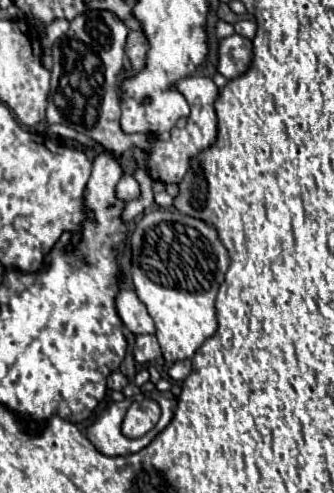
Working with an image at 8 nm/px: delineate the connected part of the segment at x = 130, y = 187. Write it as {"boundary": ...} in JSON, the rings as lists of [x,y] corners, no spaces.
{"boundary":[[[124,175],[116,187],[116,195],[124,201],[132,201],[132,199],[138,199],[140,197],[140,187],[138,187],[138,181],[132,177],[132,175]]]}

